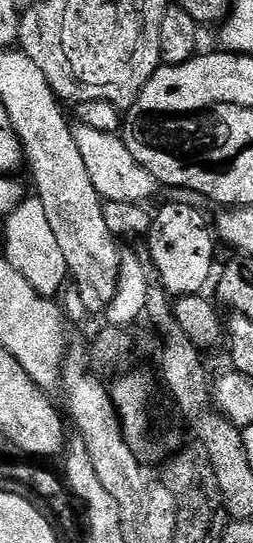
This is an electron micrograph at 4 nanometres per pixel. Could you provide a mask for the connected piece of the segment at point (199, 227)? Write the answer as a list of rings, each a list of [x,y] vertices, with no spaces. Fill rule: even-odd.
[[[169,203],[166,205],[165,208],[162,209],[161,212],[158,213],[157,211],[156,214],[152,216],[152,227],[150,228],[147,234],[147,241],[149,241],[149,255],[151,258],[153,258],[153,262],[151,262],[151,267],[156,272],[157,278],[160,279],[162,286],[165,287],[165,290],[167,290],[170,296],[180,297],[182,295],[200,295],[202,294],[202,292],[206,290],[204,287],[208,285],[209,278],[211,278],[210,283],[211,283],[211,280],[214,278],[214,275],[213,275],[213,239],[215,243],[215,235],[214,235],[214,232],[211,230],[210,224],[208,227],[208,225],[205,224],[204,217],[201,216],[200,213],[197,212],[196,209],[193,208],[192,205],[189,203]]]

